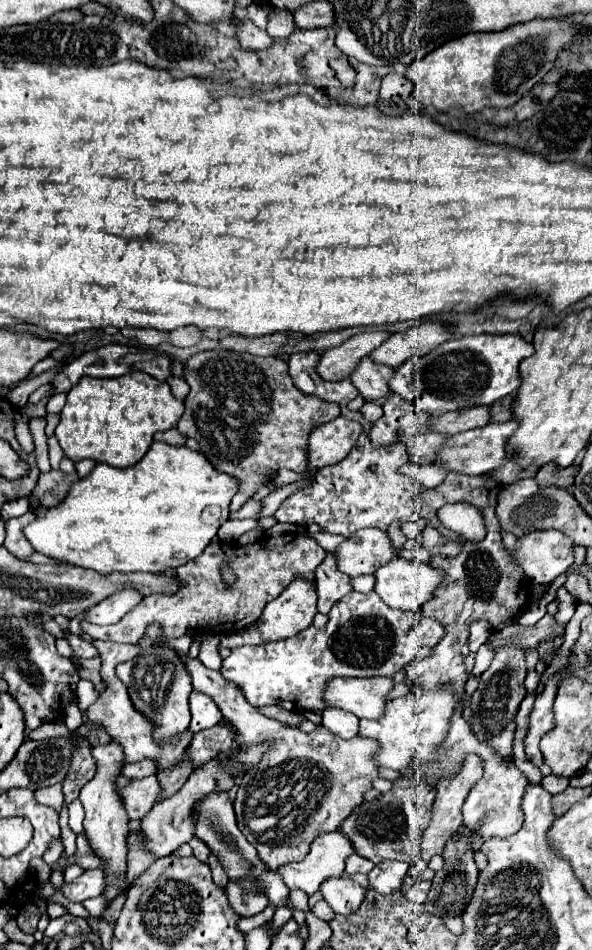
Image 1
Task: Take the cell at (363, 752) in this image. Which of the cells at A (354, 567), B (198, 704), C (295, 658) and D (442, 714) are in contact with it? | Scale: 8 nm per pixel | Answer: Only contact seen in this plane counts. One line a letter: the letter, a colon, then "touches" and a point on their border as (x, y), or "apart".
A: apart
B: touches (211, 698)
C: touches (238, 689)
D: touches (375, 749)

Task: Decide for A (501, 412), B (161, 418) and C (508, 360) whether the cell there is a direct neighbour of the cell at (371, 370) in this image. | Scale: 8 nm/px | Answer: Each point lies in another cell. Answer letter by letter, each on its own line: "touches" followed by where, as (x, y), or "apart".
A: apart
B: apart
C: touches (388, 381)

